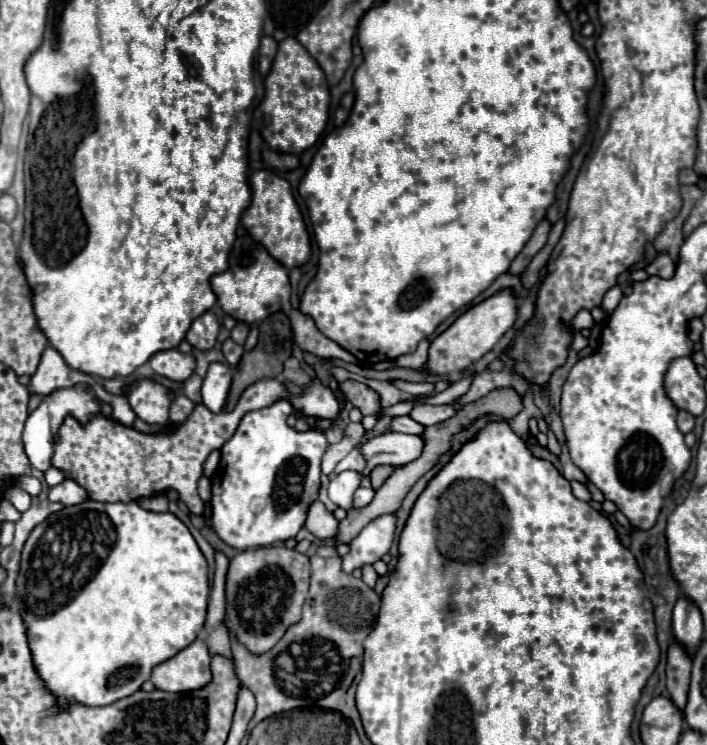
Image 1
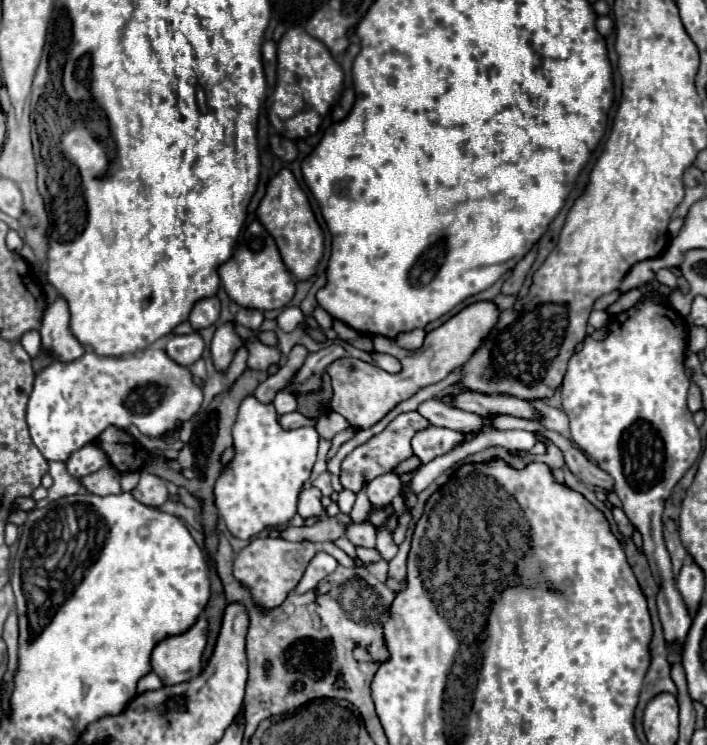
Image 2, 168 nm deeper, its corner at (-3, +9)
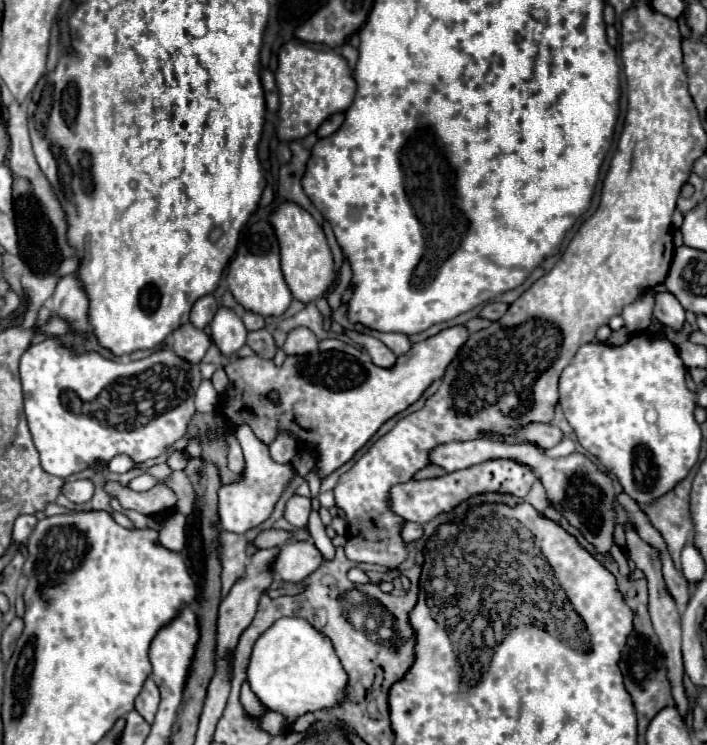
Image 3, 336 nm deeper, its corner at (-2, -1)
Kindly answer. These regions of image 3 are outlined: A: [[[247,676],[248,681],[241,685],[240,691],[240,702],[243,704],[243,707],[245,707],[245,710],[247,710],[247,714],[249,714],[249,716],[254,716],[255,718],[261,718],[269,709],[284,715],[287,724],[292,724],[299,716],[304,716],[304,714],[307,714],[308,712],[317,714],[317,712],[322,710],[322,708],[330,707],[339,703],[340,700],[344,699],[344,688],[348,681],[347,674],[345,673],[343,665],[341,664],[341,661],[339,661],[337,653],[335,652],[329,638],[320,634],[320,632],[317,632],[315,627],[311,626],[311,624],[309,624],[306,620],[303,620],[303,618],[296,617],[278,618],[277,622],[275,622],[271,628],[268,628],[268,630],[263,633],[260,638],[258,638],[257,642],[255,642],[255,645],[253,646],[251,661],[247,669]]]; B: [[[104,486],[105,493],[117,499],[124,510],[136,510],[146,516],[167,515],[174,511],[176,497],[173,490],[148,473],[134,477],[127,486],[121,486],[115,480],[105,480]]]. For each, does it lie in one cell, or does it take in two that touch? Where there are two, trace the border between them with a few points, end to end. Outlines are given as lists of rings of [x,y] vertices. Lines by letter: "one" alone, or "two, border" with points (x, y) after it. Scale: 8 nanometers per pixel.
A: two, border (248, 681), (248, 686), (252, 692), (267, 709)
B: two, border (160, 483), (152, 485), (145, 490), (133, 490), (127, 486)

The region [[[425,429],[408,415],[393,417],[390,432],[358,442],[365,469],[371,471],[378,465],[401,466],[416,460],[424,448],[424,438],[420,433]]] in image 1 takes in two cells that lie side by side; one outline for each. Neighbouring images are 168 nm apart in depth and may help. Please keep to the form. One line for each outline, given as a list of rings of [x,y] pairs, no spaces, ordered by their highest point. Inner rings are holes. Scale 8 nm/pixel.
[[[408,415],[393,417],[390,422],[390,432],[420,435],[420,433],[424,433],[425,429],[425,426],[413,421],[412,417]]]
[[[385,432],[358,442],[360,453],[365,460],[365,469],[378,465],[401,466],[414,461],[422,453],[424,438],[396,432]]]

